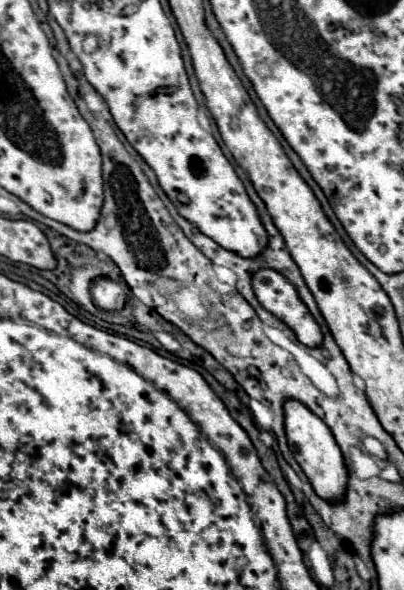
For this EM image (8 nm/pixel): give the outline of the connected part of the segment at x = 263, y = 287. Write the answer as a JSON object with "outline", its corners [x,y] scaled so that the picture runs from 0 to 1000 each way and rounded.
{"outline":[[[649,454],[649,458],[634,458],[629,468],[624,468],[624,488],[629,488],[629,498],[639,505],[639,512],[663,525],[673,529],[683,539],[693,539],[728,566],[733,573],[757,583],[757,586],[792,586],[797,583],[797,563],[792,563],[792,553],[782,549],[782,542],[772,539],[762,519],[748,512],[738,492],[728,488],[728,481],[718,481],[693,461],[673,458],[673,454]]]}

